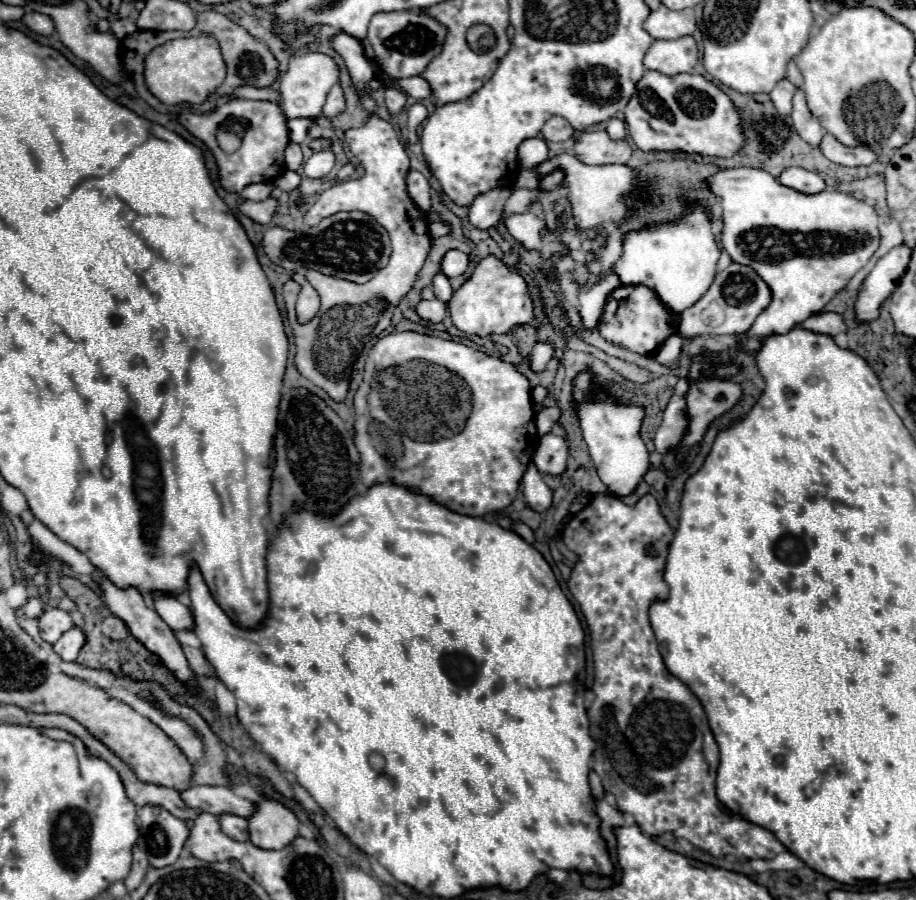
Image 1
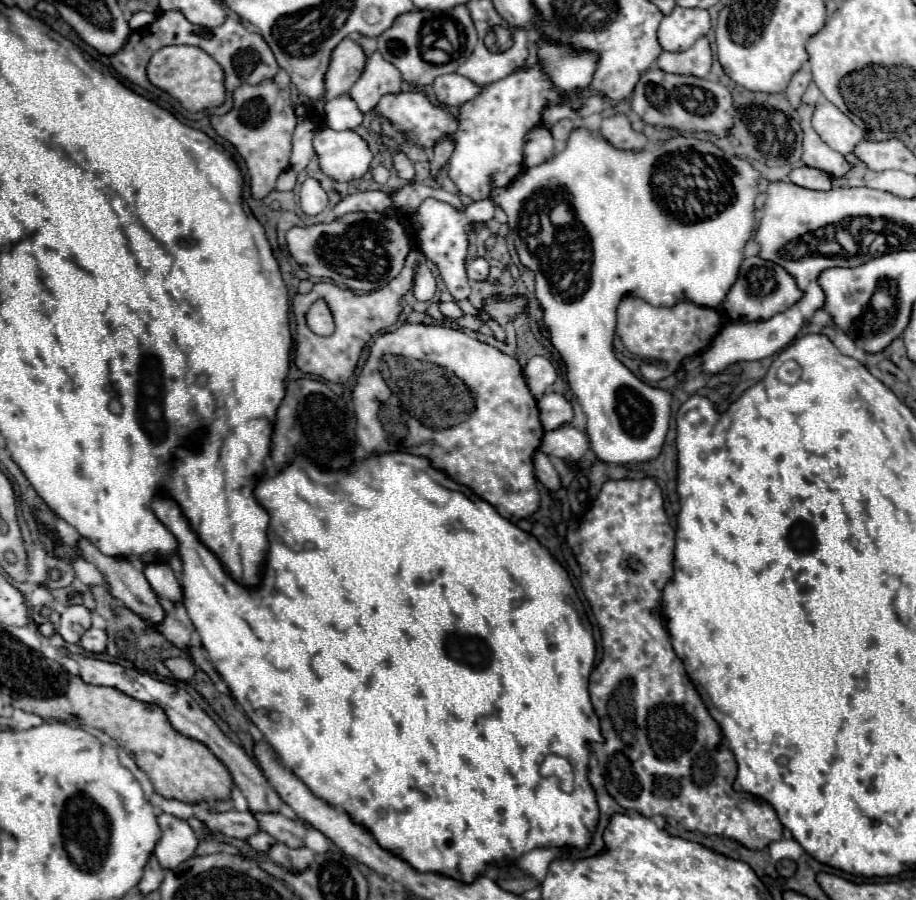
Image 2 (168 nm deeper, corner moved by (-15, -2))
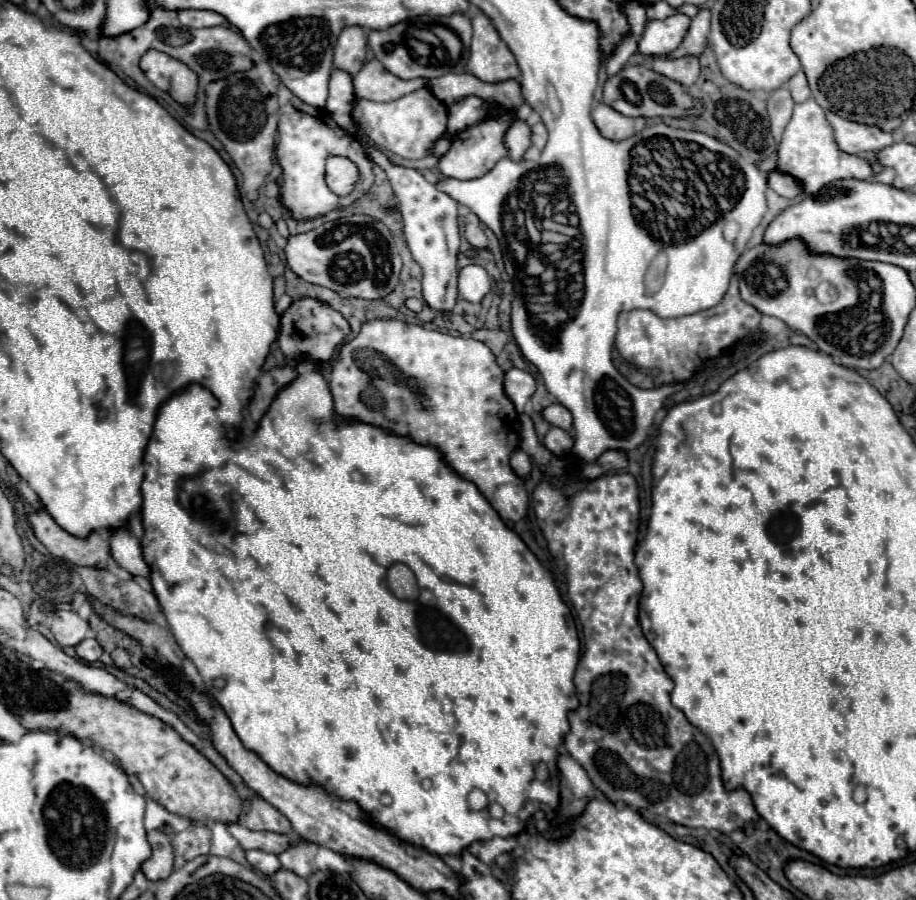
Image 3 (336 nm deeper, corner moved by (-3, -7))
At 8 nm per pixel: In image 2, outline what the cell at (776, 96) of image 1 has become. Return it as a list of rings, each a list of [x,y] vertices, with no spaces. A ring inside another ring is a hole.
[[[811,82],[811,86],[807,88],[807,92],[803,94],[803,104],[819,104],[823,100],[821,90],[815,86],[815,82]]]

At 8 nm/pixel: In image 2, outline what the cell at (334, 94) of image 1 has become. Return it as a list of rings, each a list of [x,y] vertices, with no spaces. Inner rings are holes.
[[[375,52],[367,60],[365,72],[349,90],[349,94],[357,102],[359,110],[369,114],[377,106],[381,96],[399,92],[401,84],[403,84],[401,72],[395,66],[391,66],[379,52]]]

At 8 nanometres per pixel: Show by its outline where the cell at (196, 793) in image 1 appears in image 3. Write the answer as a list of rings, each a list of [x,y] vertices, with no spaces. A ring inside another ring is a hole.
[[[299,839],[299,841],[291,843],[283,853],[279,853],[279,861],[283,867],[287,867],[307,879],[307,875],[311,875],[311,871],[317,869],[317,865],[315,865],[317,849],[319,847],[315,843]]]

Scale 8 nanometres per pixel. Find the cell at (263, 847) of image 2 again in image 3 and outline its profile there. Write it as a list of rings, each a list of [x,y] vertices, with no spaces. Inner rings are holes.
[[[261,849],[247,851],[247,861],[253,865],[253,869],[257,869],[261,873],[269,873],[269,875],[281,867],[281,863],[277,861],[277,855],[261,851]]]

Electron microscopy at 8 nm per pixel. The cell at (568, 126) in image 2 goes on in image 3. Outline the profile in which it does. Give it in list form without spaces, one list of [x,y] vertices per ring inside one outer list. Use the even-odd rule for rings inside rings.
[[[535,123],[531,127],[531,143],[537,149],[543,149],[545,147],[545,143],[547,143],[547,127],[543,123]]]

